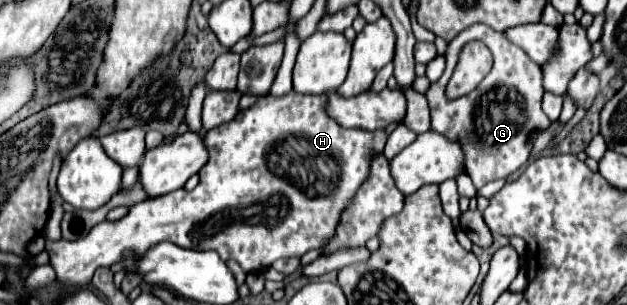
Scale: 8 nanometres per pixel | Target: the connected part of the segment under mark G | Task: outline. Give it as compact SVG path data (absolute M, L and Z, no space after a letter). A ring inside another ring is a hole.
M475 23L463 29L463 33L459 33L447 45L445 59L447 67L441 79L431 83L425 93L431 107L431 129L447 135L449 139L461 141L465 151L467 175L473 179L473 185L481 189L485 183L503 179L517 171L521 165L525 165L531 153L531 135L537 129L551 125L551 121L541 109L541 67L535 65L523 49L509 43L503 33L495 33L491 27L483 23ZM473 39L479 39L485 45L489 45L489 51L493 55L493 67L489 75L479 83L479 87L473 89L469 95L461 99L447 99L445 85L453 73L455 57L459 55L459 49Z

